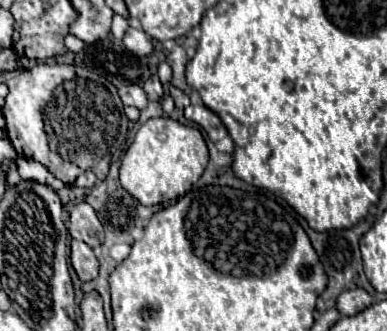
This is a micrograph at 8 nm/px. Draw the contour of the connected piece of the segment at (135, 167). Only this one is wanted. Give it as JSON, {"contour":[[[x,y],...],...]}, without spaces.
{"contour":[[[163,115],[157,119],[149,119],[139,127],[121,161],[119,183],[141,205],[151,207],[159,203],[175,203],[193,187],[193,183],[197,183],[207,167],[207,161],[209,151],[203,135],[195,127],[181,125],[179,121]]]}

